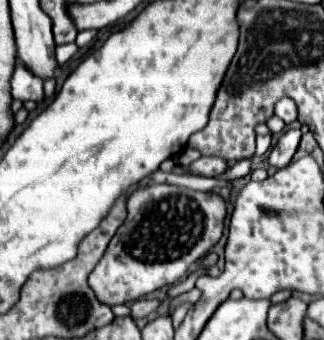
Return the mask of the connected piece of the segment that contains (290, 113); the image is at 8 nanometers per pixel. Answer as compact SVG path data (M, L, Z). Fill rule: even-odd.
M281 98L277 104L275 104L275 114L285 122L285 124L291 124L293 120L297 120L297 106L293 100L289 98Z

